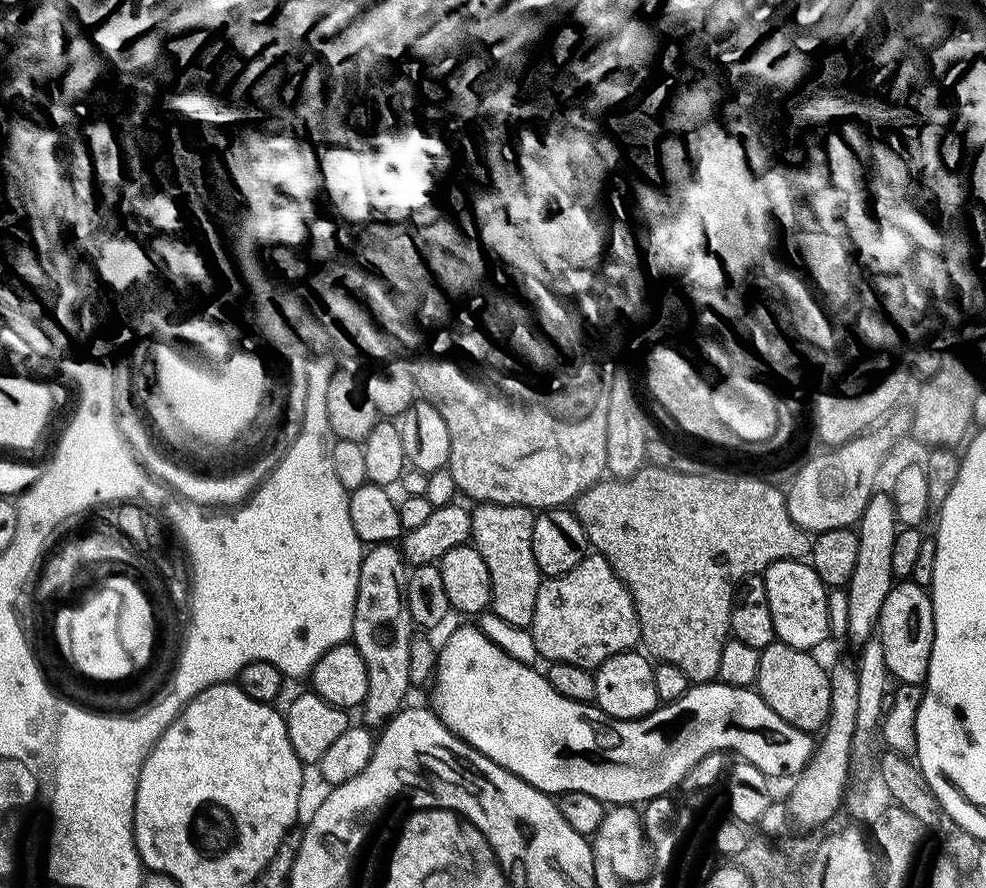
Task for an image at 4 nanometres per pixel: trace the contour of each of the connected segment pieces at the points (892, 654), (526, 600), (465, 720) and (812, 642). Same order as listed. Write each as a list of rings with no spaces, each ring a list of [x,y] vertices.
[[[911,578],[893,583],[886,602],[882,602],[878,635],[889,677],[901,684],[923,685],[928,679],[930,654],[934,650],[934,606],[929,589],[918,586]]]
[[[477,503],[471,509],[472,535],[471,543],[482,554],[486,570],[490,570],[492,583],[491,615],[510,622],[510,626],[531,629],[534,618],[534,602],[542,583],[542,573],[538,562],[534,562],[534,522],[533,509],[523,508],[517,504]]]
[[[477,625],[460,626],[445,640],[443,646],[440,646],[437,651],[436,674],[432,679],[431,688],[433,688],[430,706],[443,724],[455,733],[457,737],[466,741],[468,745],[478,750],[484,757],[490,758],[496,765],[502,766],[507,772],[522,778],[527,784],[551,796],[559,796],[562,793],[569,793],[570,790],[575,790],[584,794],[591,794],[610,806],[638,806],[651,800],[656,800],[660,796],[669,795],[672,788],[678,788],[683,783],[686,772],[690,770],[691,766],[694,766],[706,754],[718,751],[730,752],[730,749],[736,753],[733,755],[736,755],[739,759],[744,759],[757,766],[757,768],[762,770],[764,776],[767,776],[769,779],[775,780],[775,778],[784,776],[794,778],[808,764],[815,748],[816,740],[811,733],[798,730],[797,727],[791,726],[785,719],[780,718],[778,714],[775,714],[774,710],[770,709],[770,706],[766,706],[766,702],[761,698],[760,693],[751,687],[730,687],[728,684],[722,684],[718,680],[692,684],[686,694],[680,695],[676,700],[667,701],[659,705],[649,715],[641,716],[637,720],[624,720],[615,719],[607,715],[593,703],[580,703],[577,700],[568,699],[564,695],[559,694],[558,691],[554,690],[554,686],[550,684],[547,675],[541,671],[539,673],[537,670],[537,667],[520,663],[517,659],[506,654],[496,643],[490,642]]]
[[[804,560],[774,562],[762,574],[766,586],[766,598],[770,602],[770,618],[774,618],[776,640],[786,646],[794,646],[803,652],[816,650],[823,640],[829,639],[826,622],[826,598],[828,589],[811,563]]]

